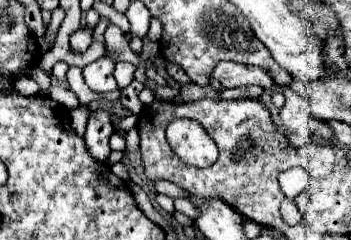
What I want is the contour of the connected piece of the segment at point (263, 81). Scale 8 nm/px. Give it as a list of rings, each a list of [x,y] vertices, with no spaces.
[[[236,62],[216,64],[216,68],[212,70],[210,76],[216,78],[222,84],[222,88],[238,88],[238,86],[250,86],[250,84],[258,84],[262,88],[274,86],[274,82],[266,70],[256,68],[256,66],[236,64]]]

